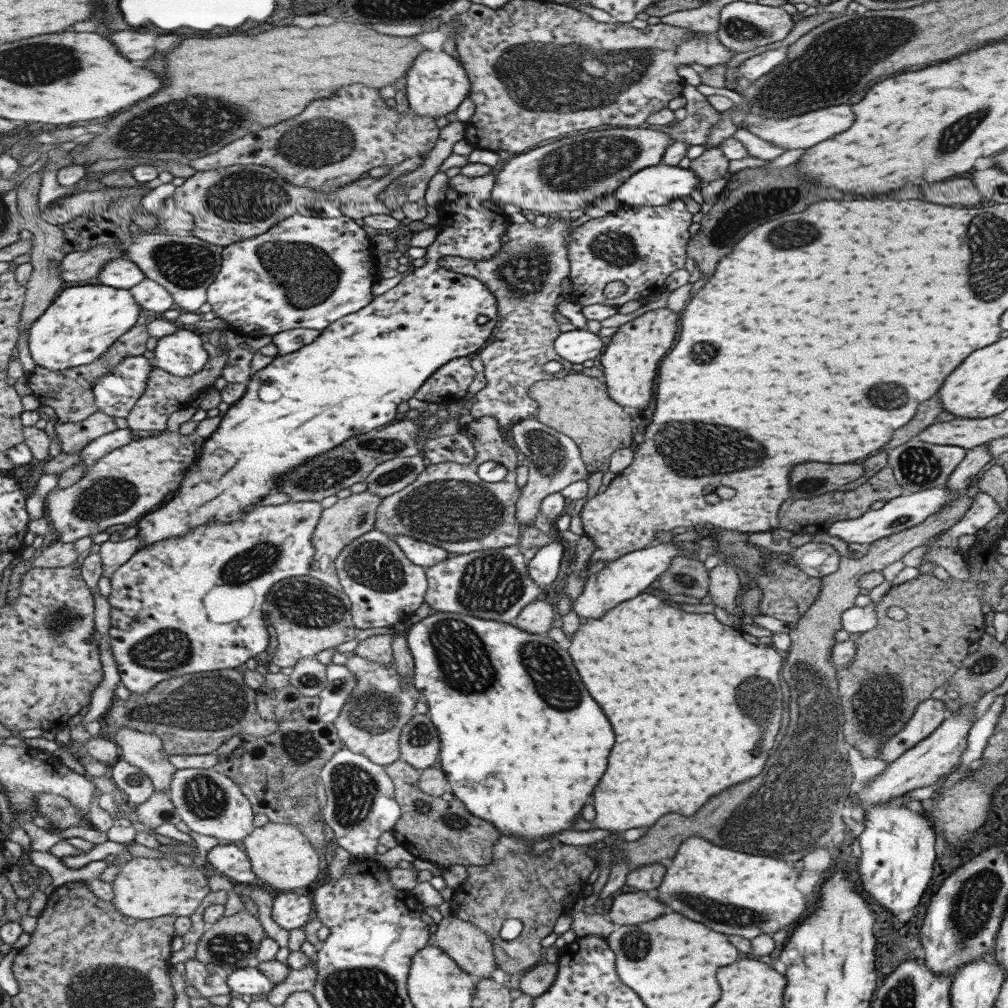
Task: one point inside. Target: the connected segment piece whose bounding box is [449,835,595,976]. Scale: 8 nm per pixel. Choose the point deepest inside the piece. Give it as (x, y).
(536, 890)

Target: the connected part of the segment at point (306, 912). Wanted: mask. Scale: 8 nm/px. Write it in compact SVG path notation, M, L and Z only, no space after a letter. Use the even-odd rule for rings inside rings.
M282 893L272 900L270 916L281 928L302 928L313 912L311 898L305 894Z

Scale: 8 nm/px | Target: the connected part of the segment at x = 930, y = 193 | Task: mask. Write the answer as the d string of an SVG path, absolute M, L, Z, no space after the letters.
M957 178L957 180L945 180L945 182L937 182L937 184L925 184L921 186L923 198L925 202L933 202L933 204L977 204L981 200L979 192L975 190L975 186L965 180L965 178Z

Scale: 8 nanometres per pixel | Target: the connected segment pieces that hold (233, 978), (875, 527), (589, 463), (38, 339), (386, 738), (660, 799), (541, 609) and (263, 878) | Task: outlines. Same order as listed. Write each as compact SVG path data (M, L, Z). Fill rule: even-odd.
M253 964L230 971L226 984L232 994L246 999L252 999L261 992L267 994L273 987L271 981Z
M941 486L941 488L928 488L927 490L921 490L921 492L900 494L891 500L885 501L884 505L879 509L869 509L861 516L838 520L830 524L825 533L829 534L829 536L837 536L839 540L843 540L847 544L855 542L855 544L869 545L876 540L923 522L927 516L936 513L943 503L948 502L955 496L956 494L949 492L945 486Z
M569 372L559 378L554 376L551 380L538 380L527 390L530 400L537 406L537 412L532 417L571 438L577 445L581 461L589 474L606 472L611 452L629 446L635 424L619 404L609 400L602 379Z
M88 283L64 288L28 330L27 347L36 366L65 371L99 359L139 318L140 306L128 290Z
M353 654L345 660L344 666L355 676L357 683L332 722L339 740L342 746L375 764L385 766L392 763L399 758L400 730L415 716L415 704L424 702L423 695L413 686L412 679L407 681L405 688L401 688L401 677L391 663L381 665Z
M639 593L635 598L625 601L617 604L617 607L614 607L611 612L607 612L603 618L599 618L599 620L589 618L584 624L579 624L579 628L569 638L570 646L566 649L573 664L575 664L575 668L577 668L581 682L585 684L585 688L589 692L589 696L605 712L607 720L615 732L615 744L613 744L609 758L607 758L607 770L593 790L595 820L590 822L591 826L589 826L582 818L575 818L572 826L574 831L587 831L595 828L614 834L623 834L624 831L631 830L631 828L651 826L651 824L655 824L655 820L659 816L669 814L669 812L691 816L691 814L695 814L695 810L699 810L707 802L707 798L727 790L729 786L735 786L739 782L745 782L745 780L757 776L761 772L765 760L769 758L769 750L775 742L775 734L779 732L779 720L781 720L783 708L781 707L778 676L782 669L783 653L778 652L773 647L747 642L739 630L733 630L729 626L719 624L713 618L713 614L681 612L681 610L665 606L659 597L647 593ZM751 680L755 682L753 686L741 686L745 682L749 684Z
M543 596L533 601L515 616L515 620L512 620L511 624L515 628L521 628L523 632L546 635L554 621L553 608L551 604L544 602L546 600Z
M267 824L254 830L243 839L243 851L259 883L267 883L278 890L307 887L318 873L319 854L313 850L302 831L289 824Z

